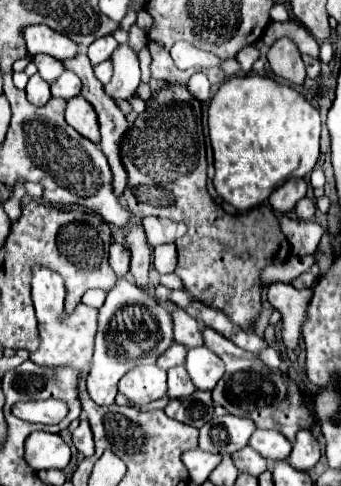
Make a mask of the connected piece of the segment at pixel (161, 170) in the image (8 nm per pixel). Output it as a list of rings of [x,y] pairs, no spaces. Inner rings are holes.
[[[169,83],[161,85],[147,101],[147,109],[135,117],[129,131],[121,139],[121,163],[129,175],[129,183],[123,191],[123,201],[127,203],[131,215],[143,221],[145,215],[165,217],[187,225],[187,233],[175,241],[179,251],[179,261],[175,275],[183,281],[185,291],[195,299],[215,307],[225,309],[229,319],[241,327],[251,329],[255,319],[261,315],[261,271],[271,263],[283,263],[289,257],[291,245],[279,229],[279,221],[271,207],[261,205],[245,215],[229,215],[215,205],[207,193],[207,161],[205,161],[205,135],[201,123],[201,101],[193,99],[187,85]]]

